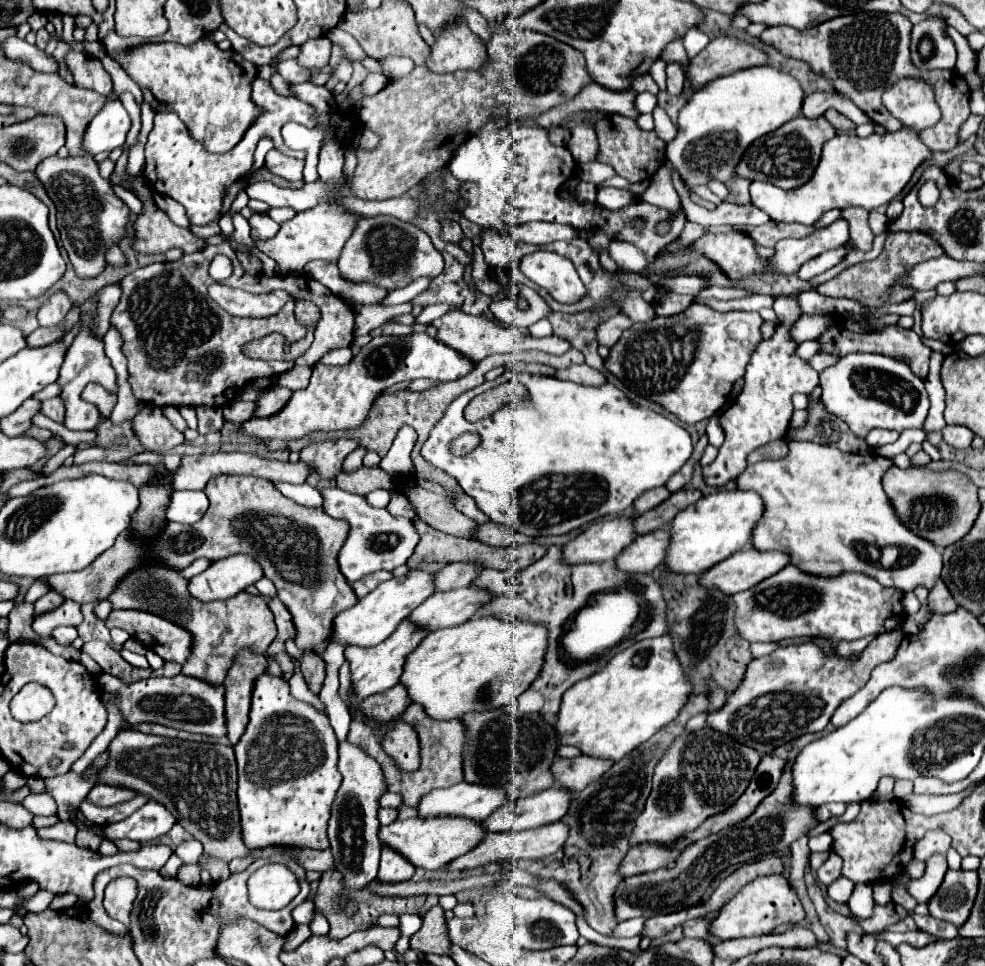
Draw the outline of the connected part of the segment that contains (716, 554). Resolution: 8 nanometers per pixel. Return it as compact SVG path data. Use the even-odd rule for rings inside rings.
M718 491L698 499L668 523L670 545L662 565L672 573L704 573L728 555L750 547L750 531L762 517L762 511L762 499L754 491Z

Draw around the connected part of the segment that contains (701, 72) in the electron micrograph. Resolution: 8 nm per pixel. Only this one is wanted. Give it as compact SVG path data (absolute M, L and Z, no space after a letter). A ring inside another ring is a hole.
M718 37L710 41L710 45L694 59L690 59L686 77L694 93L718 77L758 65L766 65L766 55L762 51L752 45L744 45L744 41L734 41L732 37Z

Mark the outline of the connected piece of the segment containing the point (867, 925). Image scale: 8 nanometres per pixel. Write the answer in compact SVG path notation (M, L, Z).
M888 903L888 905L876 905L874 915L870 919L858 919L858 917L854 917L854 919L862 925L862 929L866 933L878 933L884 927L888 927L890 923L904 919L904 915L906 915L906 911L902 907L894 907L894 903Z

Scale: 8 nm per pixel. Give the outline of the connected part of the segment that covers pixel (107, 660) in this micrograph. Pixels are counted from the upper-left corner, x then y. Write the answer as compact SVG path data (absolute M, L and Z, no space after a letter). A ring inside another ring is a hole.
M95 640L84 643L82 647L98 665L103 673L114 675L118 679L122 679L124 683L134 683L140 679L148 679L148 677L176 677L180 673L180 665L178 663L164 663L160 669L136 669L129 663L126 663L118 651L109 646L109 644Z

